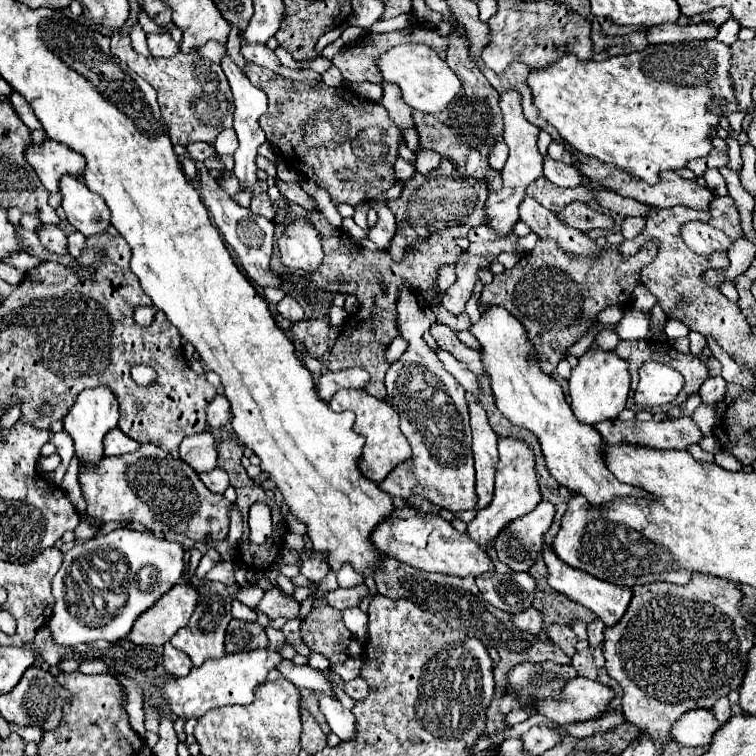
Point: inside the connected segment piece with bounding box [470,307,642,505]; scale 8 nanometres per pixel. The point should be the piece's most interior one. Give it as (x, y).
(527, 397)

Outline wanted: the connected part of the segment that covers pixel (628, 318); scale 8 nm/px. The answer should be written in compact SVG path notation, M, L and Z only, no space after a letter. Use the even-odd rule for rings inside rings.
M626 309L626 315L620 323L616 323L614 331L620 339L646 339L650 337L650 313L638 309Z

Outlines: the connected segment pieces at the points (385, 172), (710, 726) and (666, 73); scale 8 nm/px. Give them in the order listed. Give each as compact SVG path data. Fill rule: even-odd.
M252 63L244 67L244 73L268 97L268 109L260 117L260 127L264 129L268 143L280 149L286 165L294 167L302 177L308 177L324 187L336 203L360 205L364 201L372 201L384 195L396 183L394 163L398 159L400 129L388 117L384 105L352 99L352 91L328 87L326 83L318 83L312 87L300 81L290 81L280 77L278 73L272 73L270 69Z
M692 709L672 725L672 739L680 745L710 745L712 735L720 729L712 709Z
M716 39L652 45L652 49L646 51L618 55L604 61L578 61L572 53L564 53L544 69L530 69L526 83L540 117L556 127L562 141L586 157L616 165L652 183L660 171L682 169L690 159L710 153L710 139L720 117L736 111L730 83L730 57L732 53L728 45Z

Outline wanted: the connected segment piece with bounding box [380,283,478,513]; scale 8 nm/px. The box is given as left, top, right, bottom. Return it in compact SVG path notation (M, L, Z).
M402 283L398 295L398 331L408 341L406 353L390 365L386 373L386 401L400 415L400 429L412 445L412 457L380 483L380 489L388 495L408 499L410 495L422 495L432 503L458 513L476 509L474 489L474 461L470 449L470 417L464 387L442 367L436 353L424 343L422 335L436 321L428 307L422 307L418 299L408 291L408 283Z

